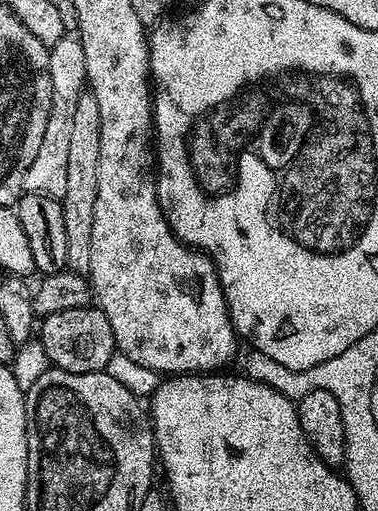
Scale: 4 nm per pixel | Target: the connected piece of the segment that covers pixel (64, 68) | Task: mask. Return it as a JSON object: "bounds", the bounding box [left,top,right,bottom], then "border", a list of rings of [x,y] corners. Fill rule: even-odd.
{"bounds":[24,35,86,198],"border":[[[65,35],[50,47],[48,70],[52,84],[52,106],[46,119],[46,135],[42,135],[42,147],[34,155],[24,180],[24,193],[41,193],[47,197],[61,198],[66,195],[66,163],[69,160],[70,127],[74,120],[74,107],[86,92],[86,55],[82,51],[79,36]]]}

